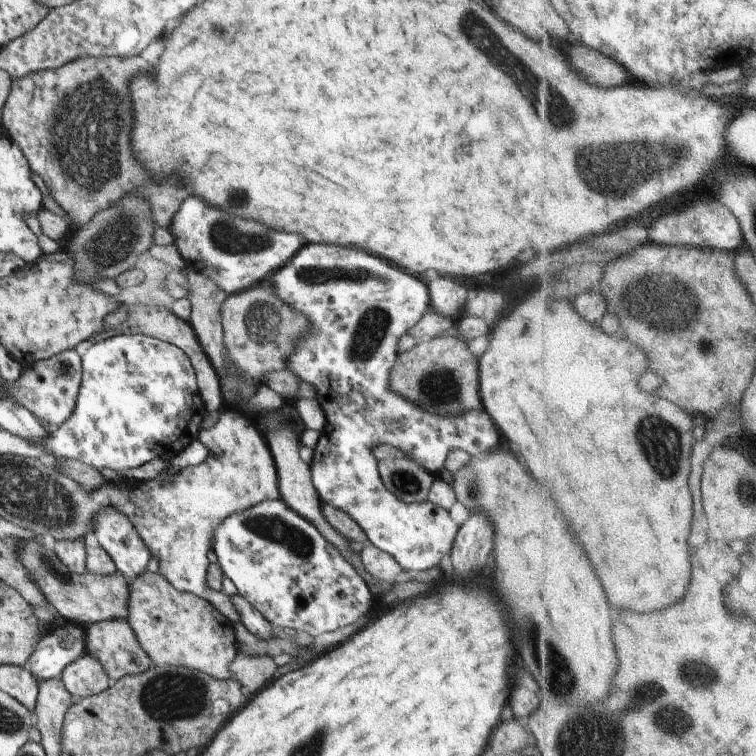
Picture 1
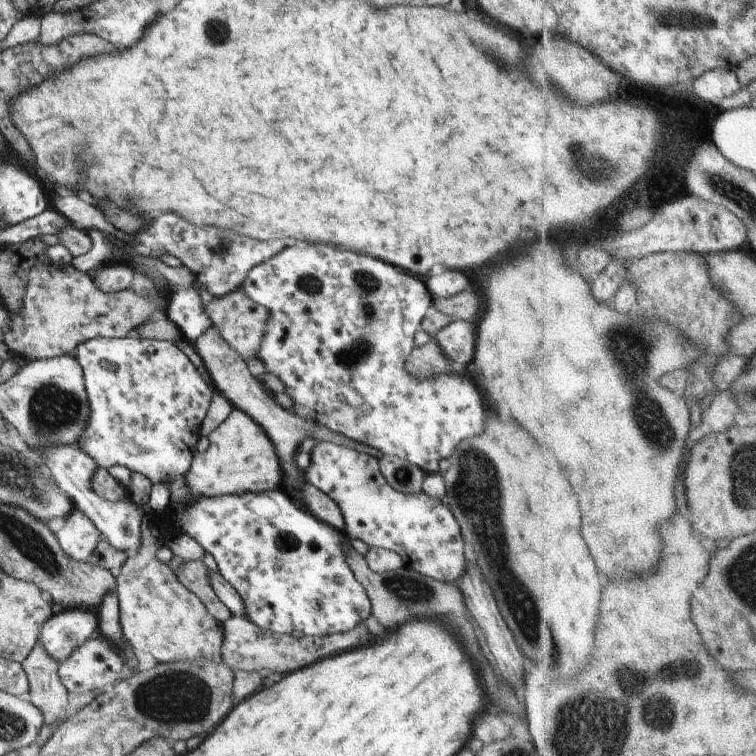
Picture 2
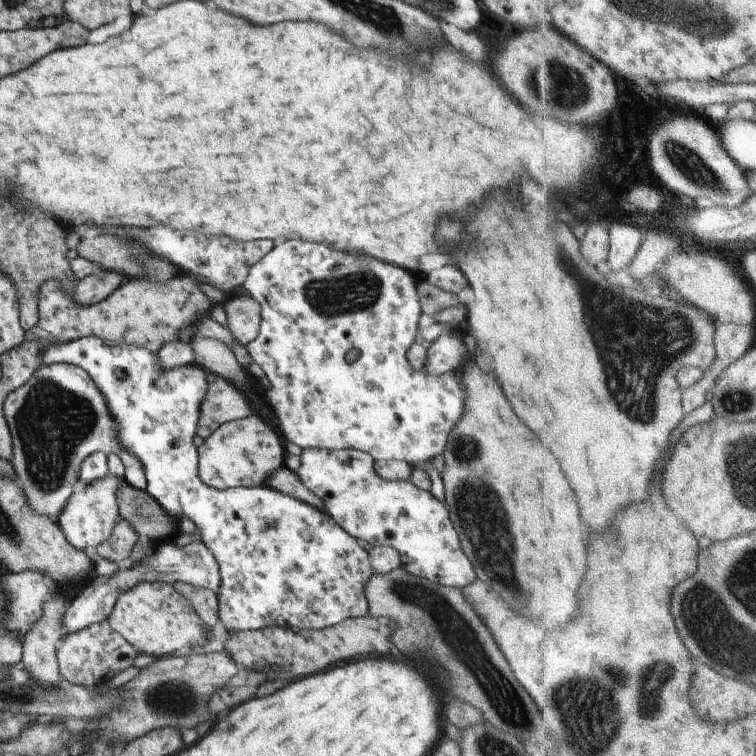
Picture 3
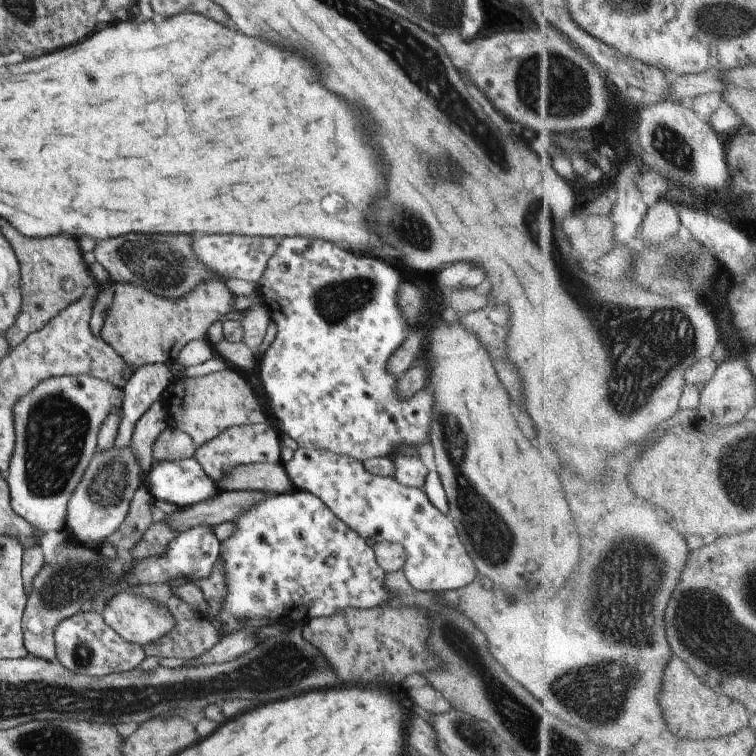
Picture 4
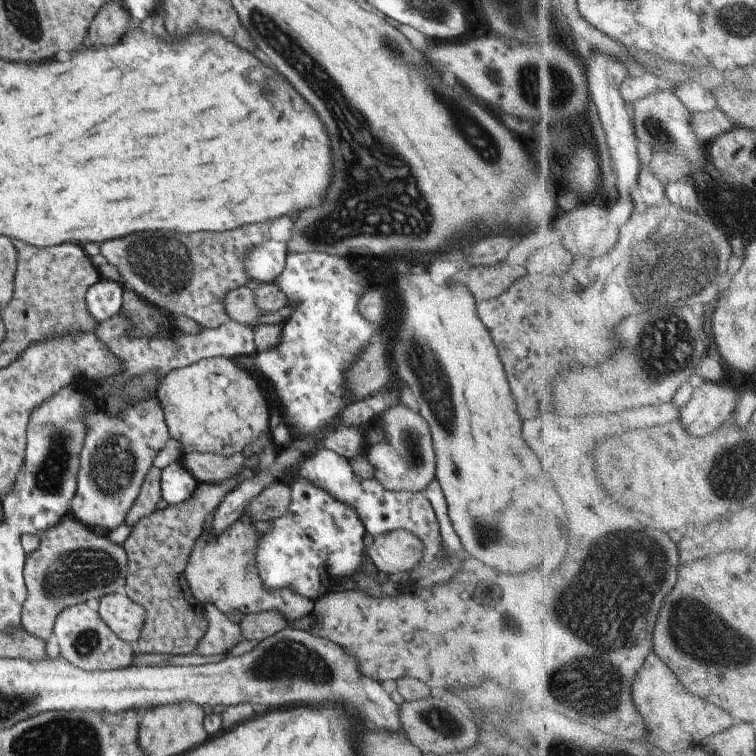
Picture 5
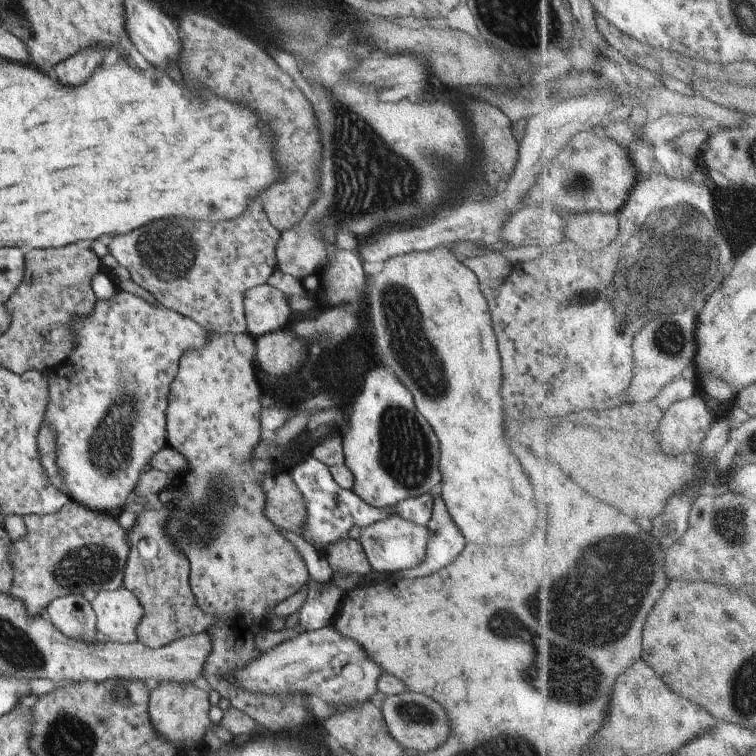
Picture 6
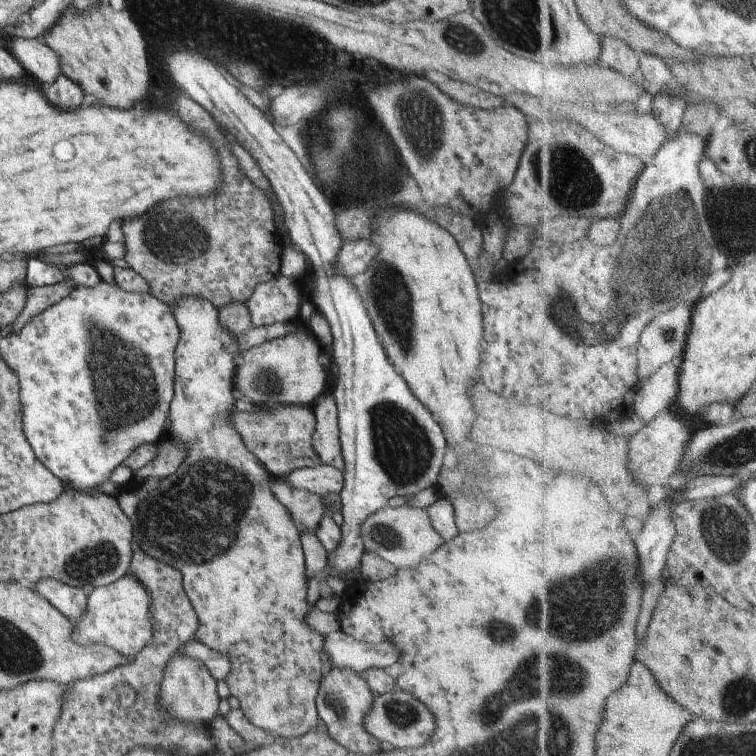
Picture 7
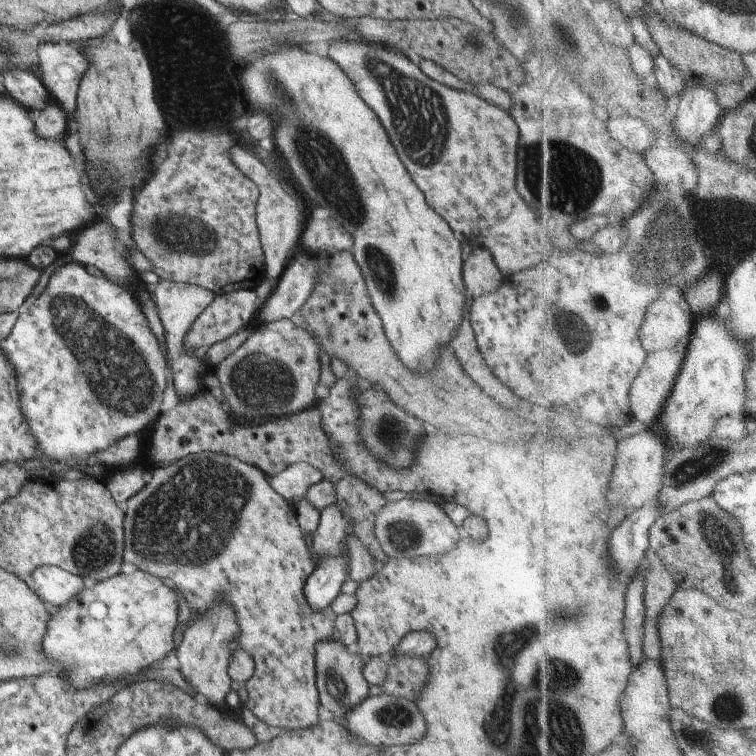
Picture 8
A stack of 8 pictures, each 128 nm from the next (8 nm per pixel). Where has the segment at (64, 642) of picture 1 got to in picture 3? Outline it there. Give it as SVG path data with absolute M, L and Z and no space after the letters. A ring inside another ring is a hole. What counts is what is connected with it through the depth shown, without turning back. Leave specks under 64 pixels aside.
M195 538L190 544L180 546L172 539L164 540L157 544L156 548L143 559L134 561L130 559L127 563L113 574L107 577L96 577L89 586L86 586L72 602L67 606L63 614L65 634L82 630L92 623L107 620L117 598L127 590L133 589L140 583L186 583L195 587L213 590L216 594L221 585L219 575L219 564L215 556L204 541Z

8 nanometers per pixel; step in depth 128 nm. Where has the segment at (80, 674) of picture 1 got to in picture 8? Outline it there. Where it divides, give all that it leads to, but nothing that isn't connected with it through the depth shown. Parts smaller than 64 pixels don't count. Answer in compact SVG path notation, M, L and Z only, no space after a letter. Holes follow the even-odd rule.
M42 565L22 577L36 596L49 602L51 607L60 608L64 603L80 596L83 578L54 565Z

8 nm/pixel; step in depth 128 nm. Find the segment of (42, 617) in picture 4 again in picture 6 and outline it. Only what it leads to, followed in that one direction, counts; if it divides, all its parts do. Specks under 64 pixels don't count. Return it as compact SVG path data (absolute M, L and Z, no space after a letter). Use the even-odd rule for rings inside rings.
M69 499L59 512L28 514L23 518L28 534L10 544L10 566L16 576L11 592L24 602L30 618L45 613L52 600L68 594L83 596L86 590L98 594L100 590L124 588L123 576L130 554L129 532L118 524L117 516L100 514Z

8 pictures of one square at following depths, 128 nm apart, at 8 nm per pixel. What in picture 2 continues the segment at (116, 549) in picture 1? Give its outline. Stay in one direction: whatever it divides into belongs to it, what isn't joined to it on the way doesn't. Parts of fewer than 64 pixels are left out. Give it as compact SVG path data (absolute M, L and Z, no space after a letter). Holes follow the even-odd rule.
M72 445L57 447L37 447L34 449L43 460L45 471L57 484L57 488L66 495L95 524L104 539L113 547L123 550L126 554L134 554L141 543L141 522L143 512L132 500L128 503L107 501L100 498L92 488L92 479L100 468L99 464L82 449Z

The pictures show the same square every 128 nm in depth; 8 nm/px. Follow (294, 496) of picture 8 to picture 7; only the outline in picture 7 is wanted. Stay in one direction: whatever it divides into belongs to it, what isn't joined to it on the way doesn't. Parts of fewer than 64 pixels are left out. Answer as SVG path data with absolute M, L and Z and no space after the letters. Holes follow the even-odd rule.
M332 465L298 467L285 477L278 479L293 489L306 489L321 497L328 493L338 493L345 482L344 473Z

